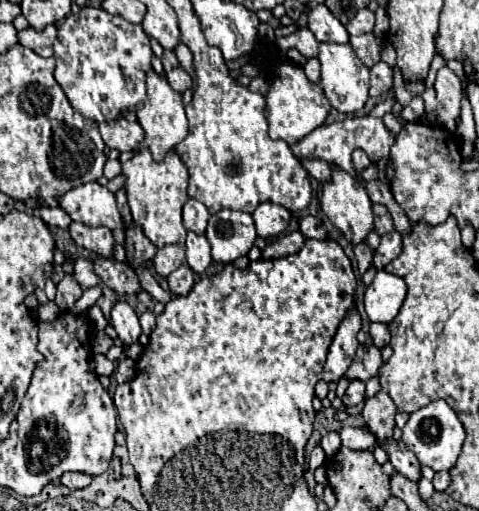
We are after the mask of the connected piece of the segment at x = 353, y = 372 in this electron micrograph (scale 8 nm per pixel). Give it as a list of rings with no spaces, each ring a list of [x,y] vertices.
[[[359,345],[357,355],[355,355],[353,363],[349,365],[349,369],[345,371],[343,377],[347,377],[349,381],[353,381],[353,379],[367,381],[369,377],[377,375],[381,365],[383,365],[381,351],[375,345]]]

